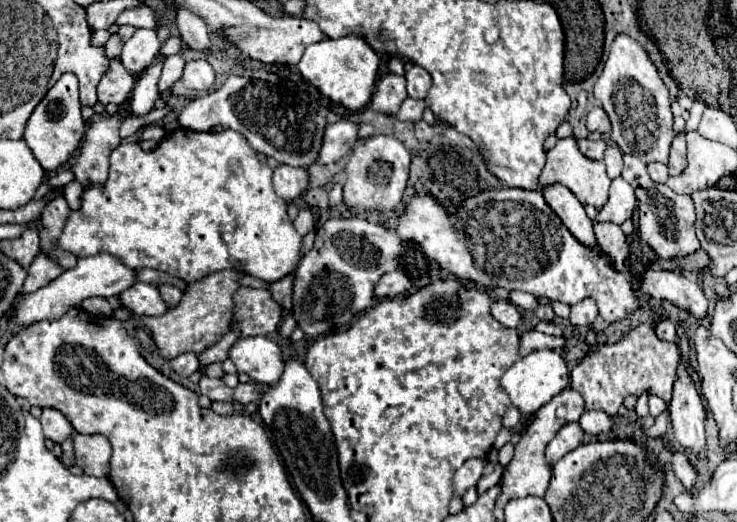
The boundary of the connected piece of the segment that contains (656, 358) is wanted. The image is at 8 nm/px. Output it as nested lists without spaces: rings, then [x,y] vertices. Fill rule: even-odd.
[[[641,324],[625,334],[623,340],[615,344],[603,344],[597,354],[585,356],[571,370],[571,388],[581,392],[587,410],[603,410],[605,414],[615,416],[627,394],[641,396],[645,390],[651,390],[651,394],[657,394],[661,398],[663,394],[671,394],[677,356],[679,350],[675,342],[659,340],[649,324]]]

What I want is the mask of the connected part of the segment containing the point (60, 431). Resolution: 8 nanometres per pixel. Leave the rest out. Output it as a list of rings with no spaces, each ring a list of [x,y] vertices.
[[[45,408],[43,414],[41,414],[41,424],[43,424],[45,438],[49,438],[49,440],[53,440],[57,444],[61,444],[61,442],[65,442],[67,438],[73,436],[71,424],[67,422],[67,418],[59,410]]]

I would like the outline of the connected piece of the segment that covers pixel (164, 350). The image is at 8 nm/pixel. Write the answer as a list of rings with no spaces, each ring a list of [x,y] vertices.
[[[221,270],[221,272],[215,272],[215,274],[209,274],[201,280],[195,280],[195,282],[189,282],[185,292],[183,292],[183,298],[181,302],[167,310],[163,316],[157,316],[157,318],[145,318],[145,326],[151,330],[151,336],[153,336],[153,342],[159,350],[159,356],[171,360],[177,356],[177,342],[217,342],[227,330],[229,330],[229,324],[231,324],[231,318],[233,318],[233,302],[231,302],[231,296],[233,292],[239,288],[237,280],[239,280],[241,272],[237,270]]]

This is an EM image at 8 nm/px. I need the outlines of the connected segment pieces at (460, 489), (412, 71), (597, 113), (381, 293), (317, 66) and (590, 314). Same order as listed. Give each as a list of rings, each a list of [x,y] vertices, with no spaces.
[[[471,458],[467,460],[453,476],[453,490],[455,490],[455,498],[461,498],[471,486],[477,484],[477,480],[483,474],[483,460],[479,458]]]
[[[417,64],[407,68],[405,80],[407,80],[407,94],[411,98],[425,98],[427,90],[431,88],[431,76],[429,76],[429,72],[425,68],[417,66]]]
[[[593,106],[591,112],[587,114],[587,130],[601,132],[601,134],[607,134],[611,130],[611,122],[601,106]]]
[[[397,270],[397,272],[389,272],[385,274],[379,284],[375,286],[375,296],[377,298],[393,298],[393,296],[399,296],[399,294],[405,294],[409,288],[411,288],[411,280],[407,278],[407,274],[403,270]]]
[[[355,32],[337,40],[323,38],[321,42],[307,46],[299,62],[299,72],[303,74],[303,78],[307,78],[315,88],[319,88],[323,96],[331,98],[337,104],[343,104],[349,110],[361,110],[367,106],[375,88],[377,68],[379,54],[367,44],[361,34]]]
[[[581,300],[571,306],[569,320],[573,326],[591,326],[597,318],[597,306],[593,300]]]

